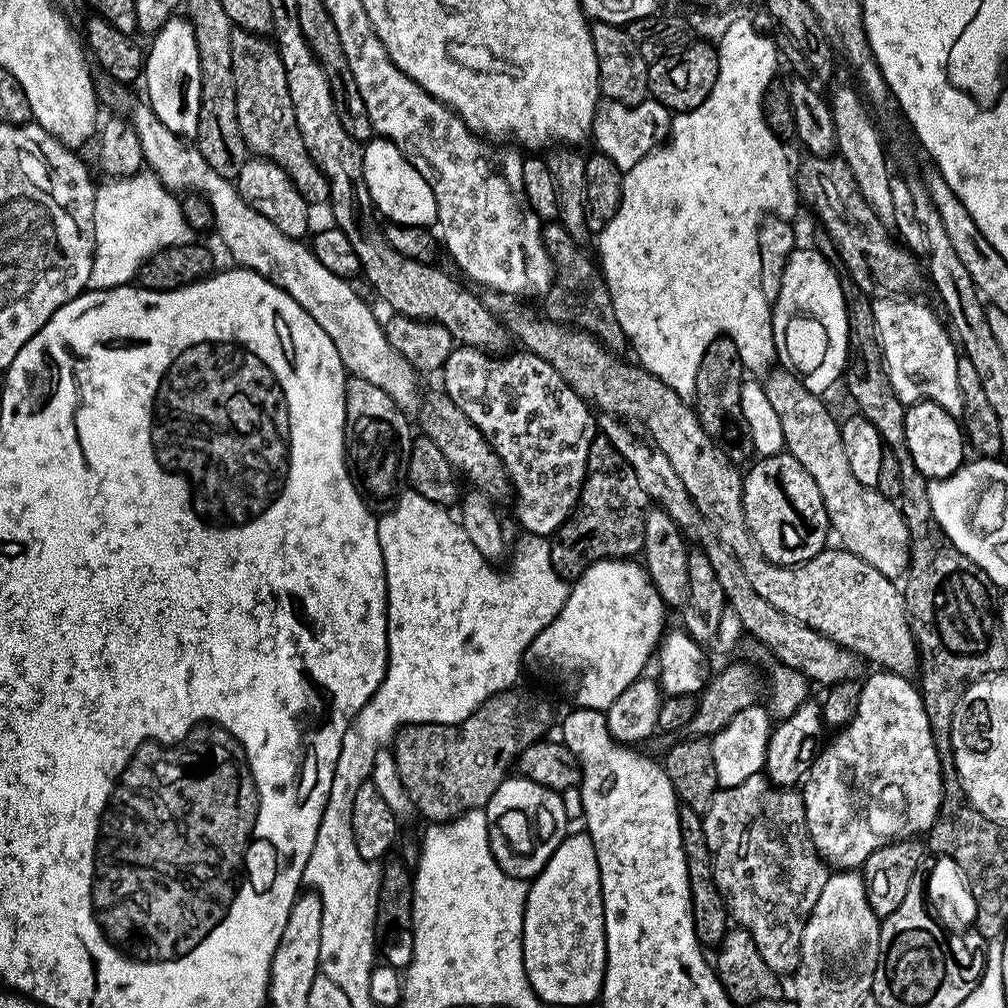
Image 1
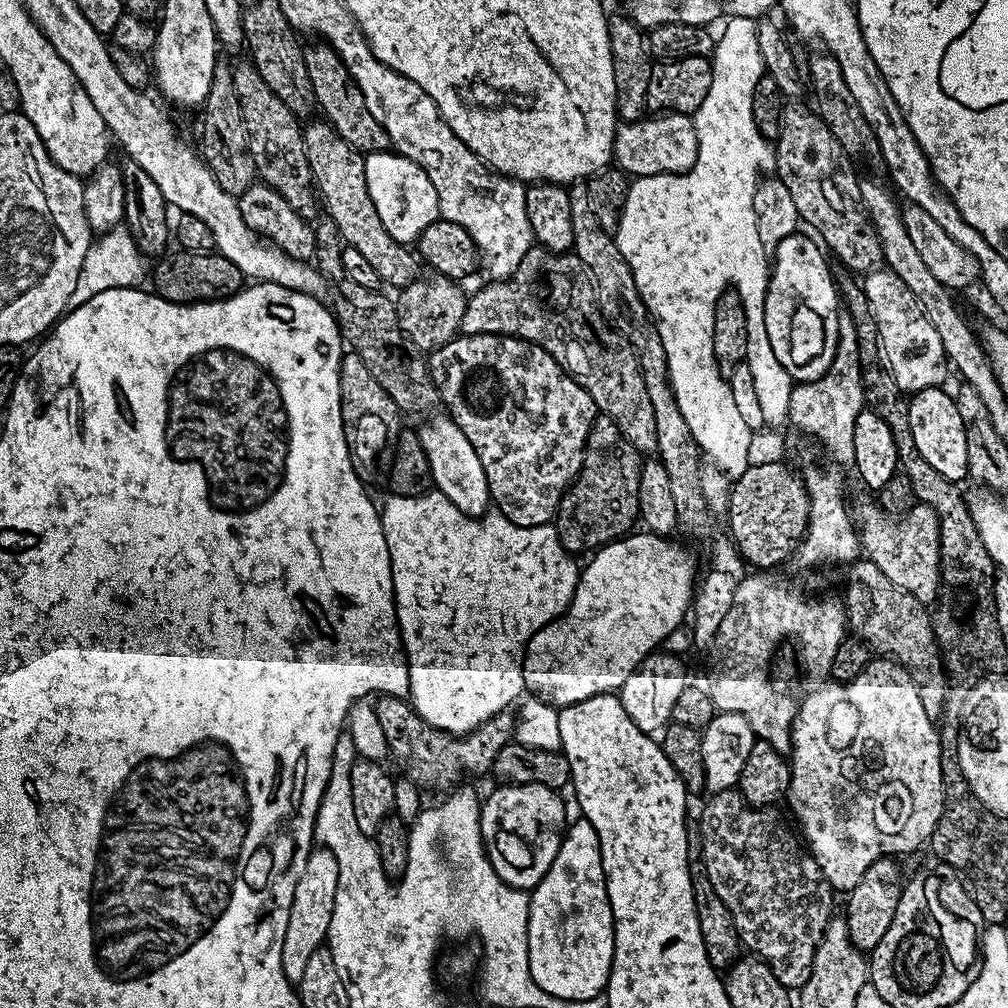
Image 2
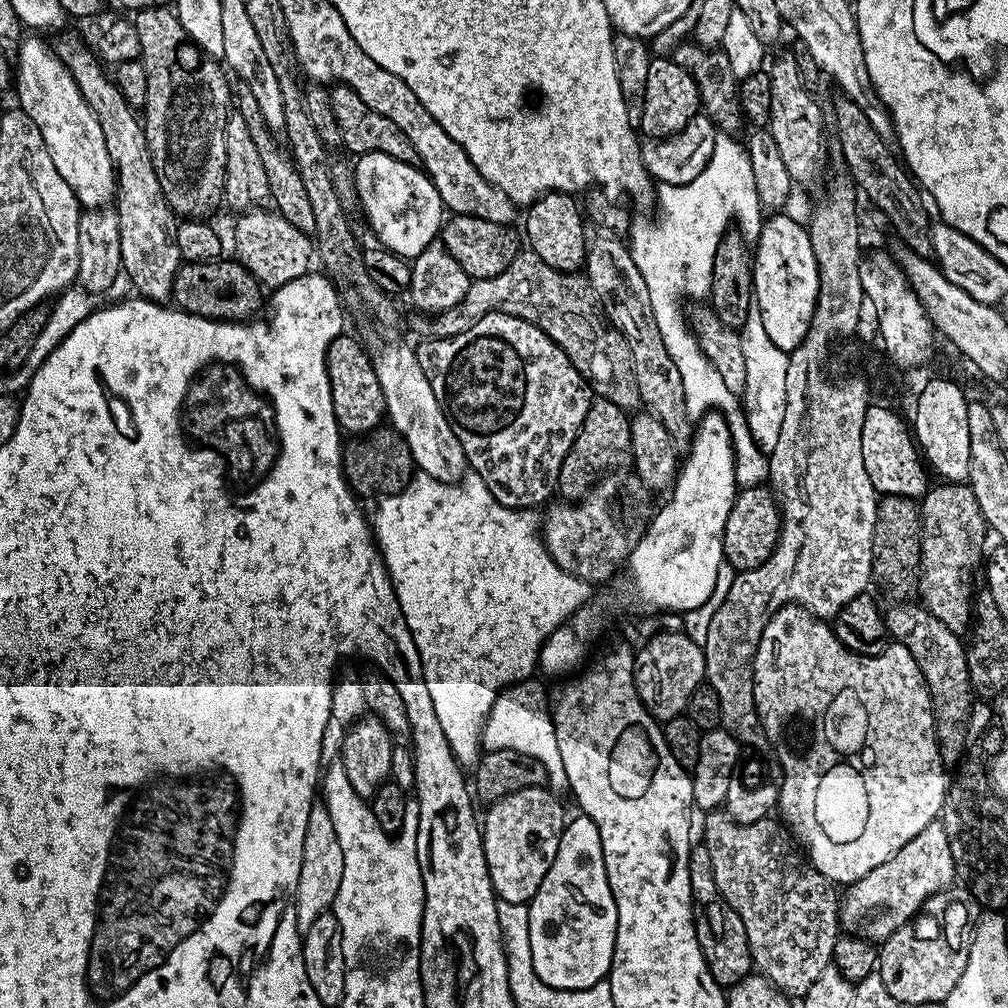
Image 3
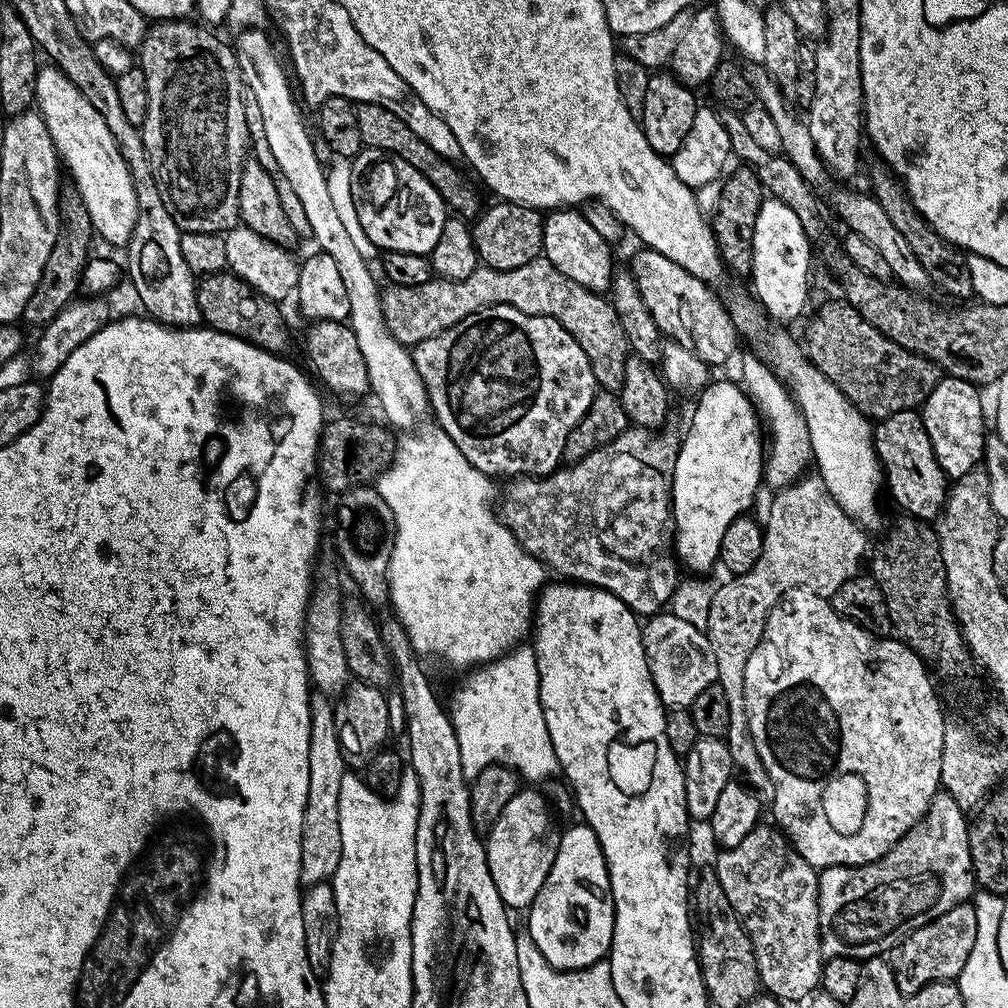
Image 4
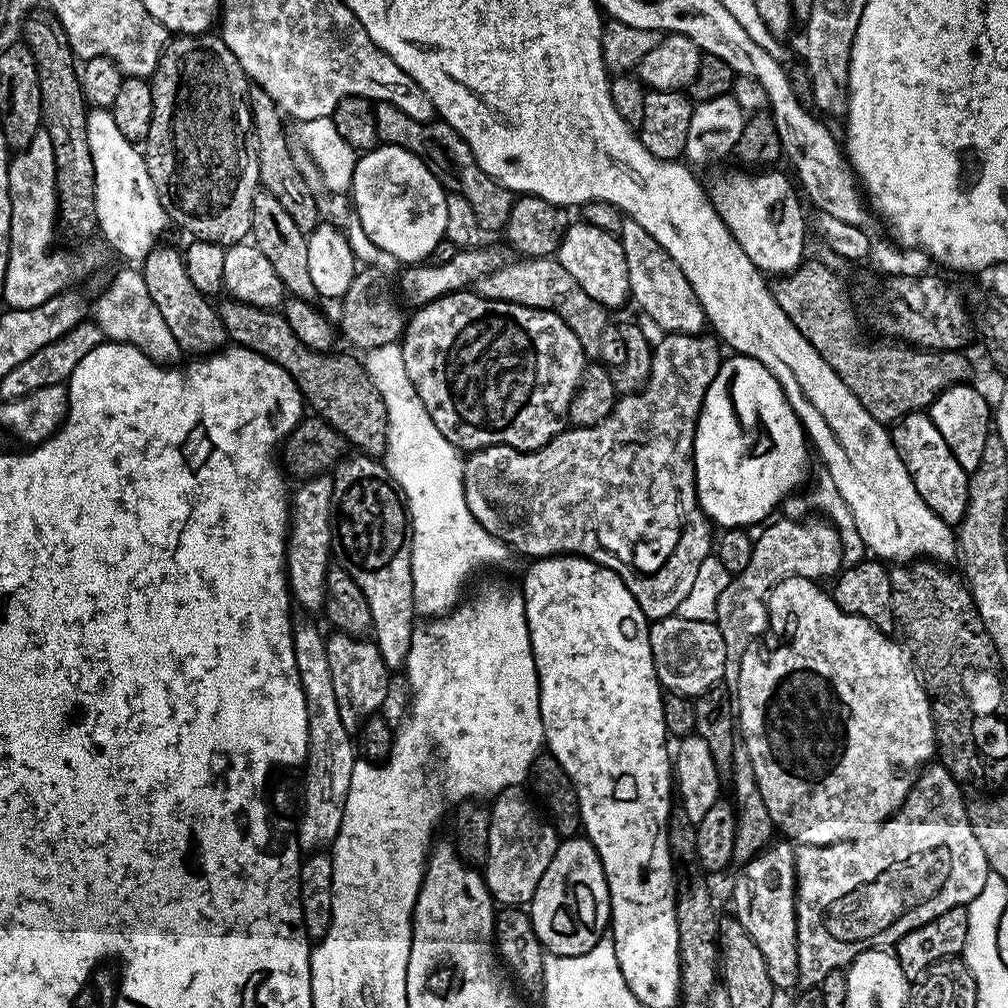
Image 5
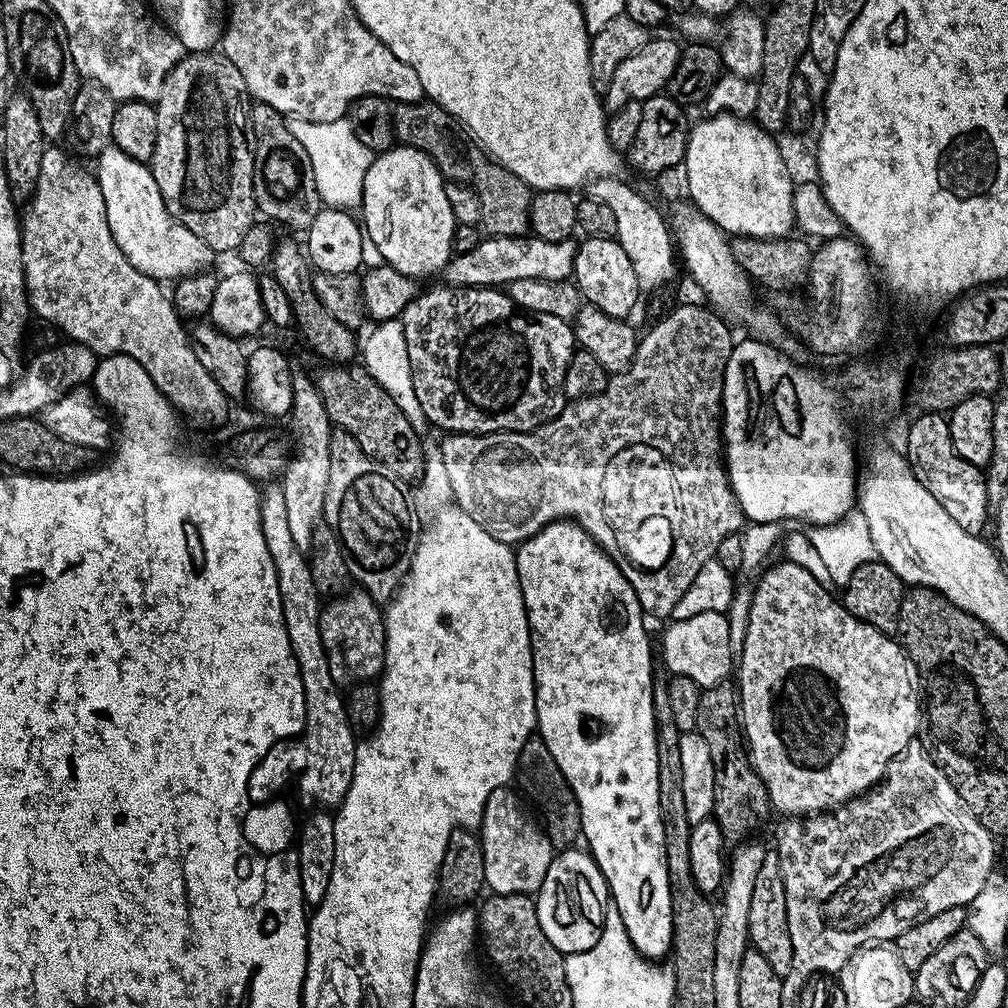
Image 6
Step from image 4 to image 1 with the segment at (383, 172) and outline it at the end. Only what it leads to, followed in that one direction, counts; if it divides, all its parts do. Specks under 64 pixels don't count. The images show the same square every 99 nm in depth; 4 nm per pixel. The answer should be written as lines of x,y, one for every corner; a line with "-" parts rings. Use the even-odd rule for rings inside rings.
373,138
363,145
362,151
364,153
364,177
375,211
381,217
384,215
385,221
394,224
431,225
436,220
434,190
430,190
426,178
418,174
412,161
400,153
398,145
392,143
391,140

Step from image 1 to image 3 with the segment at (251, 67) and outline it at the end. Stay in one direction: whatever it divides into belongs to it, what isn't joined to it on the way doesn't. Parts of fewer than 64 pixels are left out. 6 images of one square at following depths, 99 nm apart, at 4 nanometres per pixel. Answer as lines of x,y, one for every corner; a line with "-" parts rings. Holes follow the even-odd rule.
237,83
234,88
234,108
246,118
246,126
250,130
250,138
254,138
254,146
258,146
258,155
262,157
262,166
266,170
266,178
270,181
270,200
275,211
280,213
290,226
298,226
298,230
314,233
314,210
310,207
310,198
306,194
306,186
302,186
302,174
298,174
296,163
291,155
275,140
274,132
268,128
263,120
262,112
258,108
257,99
254,98
250,86

